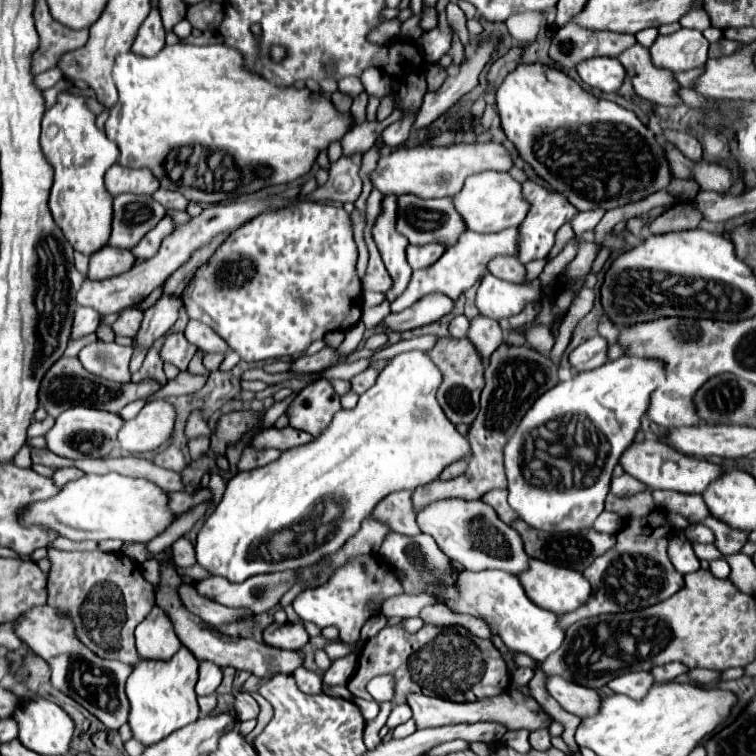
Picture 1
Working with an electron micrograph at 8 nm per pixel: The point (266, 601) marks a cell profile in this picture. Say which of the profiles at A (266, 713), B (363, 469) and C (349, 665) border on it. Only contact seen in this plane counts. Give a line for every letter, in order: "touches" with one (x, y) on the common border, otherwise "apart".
A: apart
B: touches (253, 575)
C: apart

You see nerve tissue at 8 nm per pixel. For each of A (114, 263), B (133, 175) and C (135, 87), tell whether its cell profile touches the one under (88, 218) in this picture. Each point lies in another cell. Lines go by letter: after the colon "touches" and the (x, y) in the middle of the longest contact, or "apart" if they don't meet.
A: touches (99, 249)
B: touches (104, 182)
C: touches (114, 143)

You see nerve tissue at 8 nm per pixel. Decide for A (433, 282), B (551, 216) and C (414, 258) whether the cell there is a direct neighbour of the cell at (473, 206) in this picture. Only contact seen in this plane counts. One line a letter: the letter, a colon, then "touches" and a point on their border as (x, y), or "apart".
A: touches (491, 232)
B: touches (528, 203)
C: apart

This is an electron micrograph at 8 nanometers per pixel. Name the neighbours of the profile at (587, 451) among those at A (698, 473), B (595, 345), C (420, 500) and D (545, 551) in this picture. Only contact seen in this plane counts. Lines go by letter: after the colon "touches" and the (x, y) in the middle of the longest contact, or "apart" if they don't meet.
A: touches (624, 451)
B: touches (593, 369)
C: touches (516, 430)
D: touches (552, 532)

